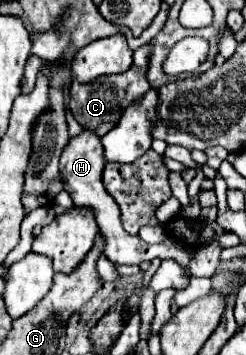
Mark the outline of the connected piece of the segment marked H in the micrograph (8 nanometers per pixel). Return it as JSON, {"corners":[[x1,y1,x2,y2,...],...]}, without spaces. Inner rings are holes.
{"corners":[[82,130,78,136,70,138,68,146,64,148,62,156,60,156,60,178,64,182,64,190,72,196,76,206,88,206,94,210,96,214,96,222,98,228,102,232,102,236,106,238,106,246,104,246,104,254,106,258,114,264,114,266,122,266,122,264,142,264,142,262,150,262,154,258,172,258,176,260,180,266,186,266,192,258,192,250,176,240,176,238,168,238,160,244,148,246,144,240,140,240,138,236,130,236,120,222,120,210,118,204,110,198,110,194,106,192,106,188,102,186,102,170,104,170,104,148,100,142,98,134,92,134,92,130]]}

